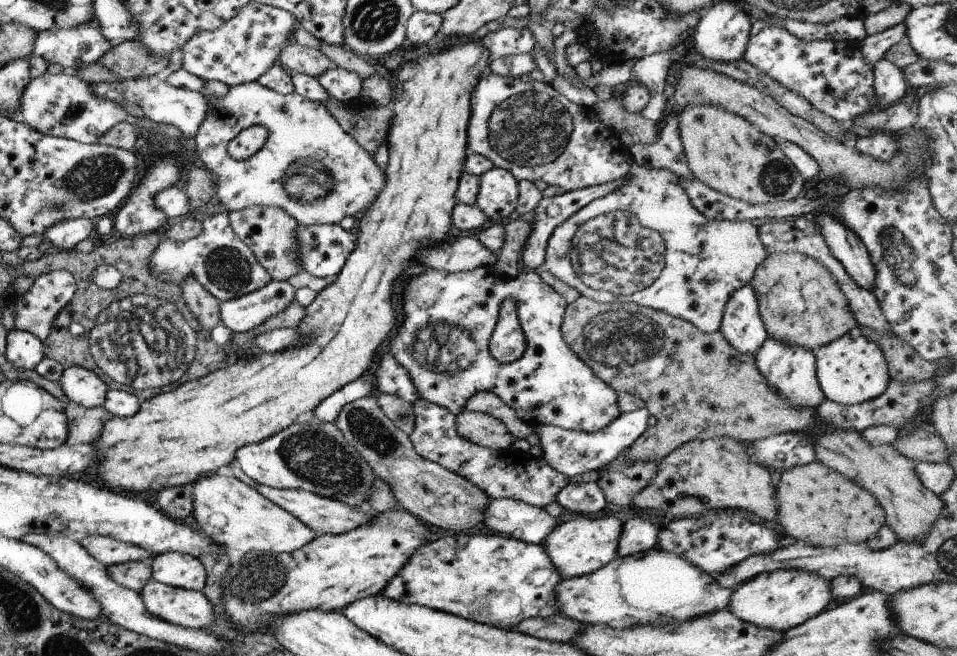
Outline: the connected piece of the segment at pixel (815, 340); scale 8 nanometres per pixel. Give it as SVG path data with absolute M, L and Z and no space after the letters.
M799 252L769 254L749 282L756 291L759 313L770 339L785 341L814 352L842 338L858 322L849 309L847 298L830 271L817 260Z

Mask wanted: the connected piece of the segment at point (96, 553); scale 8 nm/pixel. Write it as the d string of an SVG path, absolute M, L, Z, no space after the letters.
M92 535L82 539L79 543L105 567L140 561L150 563L155 558L154 554L145 551L142 547L109 536Z

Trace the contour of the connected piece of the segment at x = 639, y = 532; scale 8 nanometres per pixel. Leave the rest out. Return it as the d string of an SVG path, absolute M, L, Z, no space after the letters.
M644 518L629 519L623 524L618 541L617 556L627 557L657 547L660 526Z

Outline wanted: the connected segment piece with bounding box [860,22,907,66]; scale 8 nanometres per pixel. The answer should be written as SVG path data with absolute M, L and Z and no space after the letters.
M899 22L892 28L883 30L875 35L868 35L861 41L861 51L863 58L867 60L870 66L874 66L877 60L885 56L886 51L890 50L899 40L906 36L906 25Z

